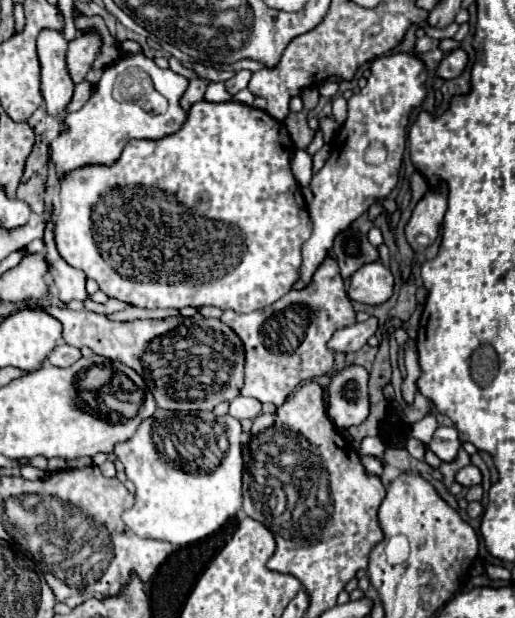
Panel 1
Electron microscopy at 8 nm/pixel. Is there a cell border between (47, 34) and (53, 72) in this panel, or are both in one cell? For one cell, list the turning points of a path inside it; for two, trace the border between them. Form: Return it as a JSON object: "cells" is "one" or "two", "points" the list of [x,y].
{"cells":"one","points":[[49,69]]}

